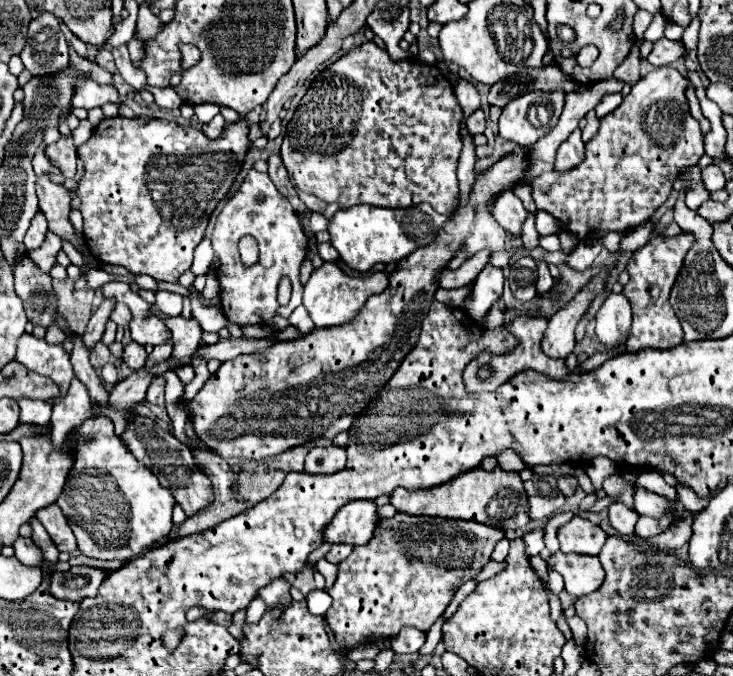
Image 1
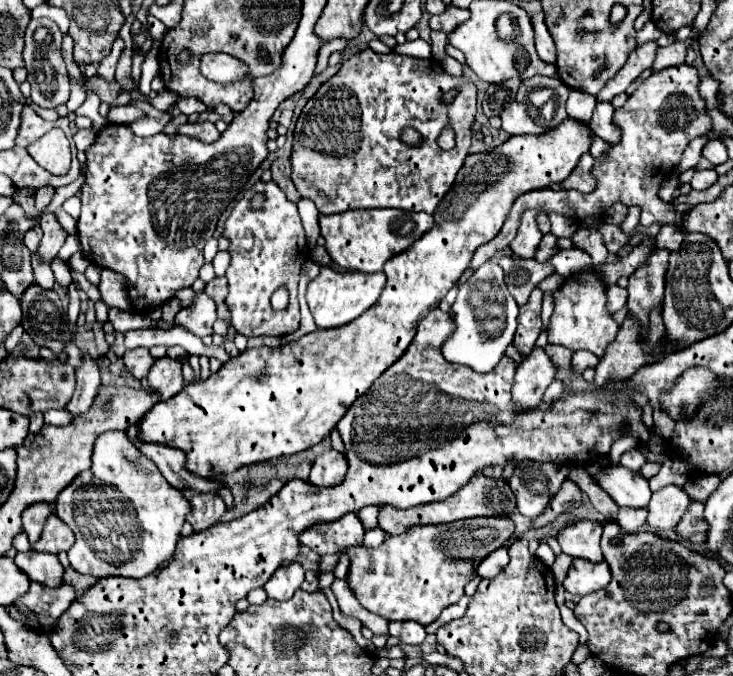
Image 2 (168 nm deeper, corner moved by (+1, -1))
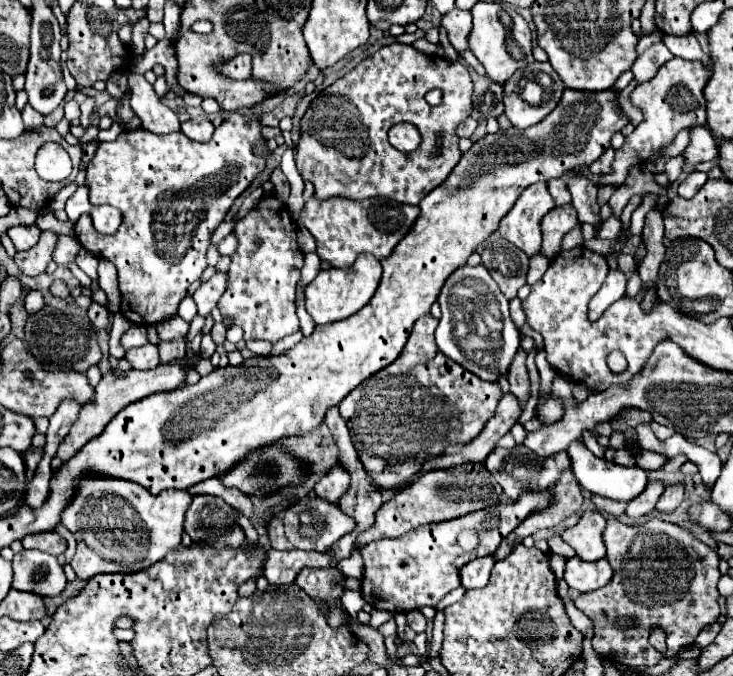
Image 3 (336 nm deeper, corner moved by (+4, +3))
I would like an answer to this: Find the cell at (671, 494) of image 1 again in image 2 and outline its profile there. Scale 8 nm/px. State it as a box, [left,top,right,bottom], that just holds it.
[647,485,691,528]

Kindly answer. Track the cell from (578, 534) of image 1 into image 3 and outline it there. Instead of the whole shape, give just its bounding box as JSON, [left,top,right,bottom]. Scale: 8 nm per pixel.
[562,512,606,562]

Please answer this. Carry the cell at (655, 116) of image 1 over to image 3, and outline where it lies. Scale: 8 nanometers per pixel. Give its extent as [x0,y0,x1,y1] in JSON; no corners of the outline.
[600,58,710,188]

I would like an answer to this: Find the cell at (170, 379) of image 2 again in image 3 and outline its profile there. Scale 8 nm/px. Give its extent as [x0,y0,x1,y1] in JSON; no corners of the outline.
[158,338,186,364]

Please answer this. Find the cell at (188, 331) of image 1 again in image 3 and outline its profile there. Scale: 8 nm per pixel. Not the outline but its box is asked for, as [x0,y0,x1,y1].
[194,274,226,316]

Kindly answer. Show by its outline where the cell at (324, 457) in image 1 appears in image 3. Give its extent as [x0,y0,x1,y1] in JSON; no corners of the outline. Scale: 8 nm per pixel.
[314,464,350,504]

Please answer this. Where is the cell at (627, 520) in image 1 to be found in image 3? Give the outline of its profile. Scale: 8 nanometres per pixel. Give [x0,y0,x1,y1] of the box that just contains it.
[626,482,664,520]

